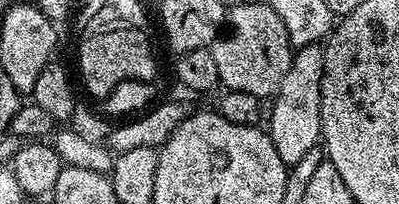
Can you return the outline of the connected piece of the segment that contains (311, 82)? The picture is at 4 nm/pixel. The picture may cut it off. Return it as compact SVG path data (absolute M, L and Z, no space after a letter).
M310 44L298 49L291 57L289 71L281 78L281 86L275 91L269 104L269 135L281 162L288 166L301 162L301 157L309 154L321 140L321 74L323 73L323 48L319 44Z

